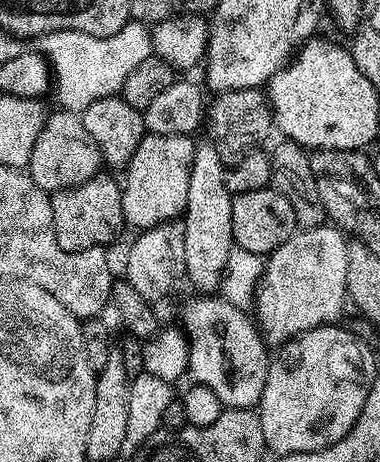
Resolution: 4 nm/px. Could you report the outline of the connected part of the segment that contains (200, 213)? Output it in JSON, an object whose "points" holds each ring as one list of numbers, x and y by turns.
{"points":[[212,141,198,145,193,152,193,162,189,165,191,184,187,184,187,204,183,221,184,277,194,286,194,291,209,296,221,285,221,275,226,266,228,256,233,249,233,233,231,232,231,204,233,195,227,192,225,183,226,163,221,163,222,151]]}

